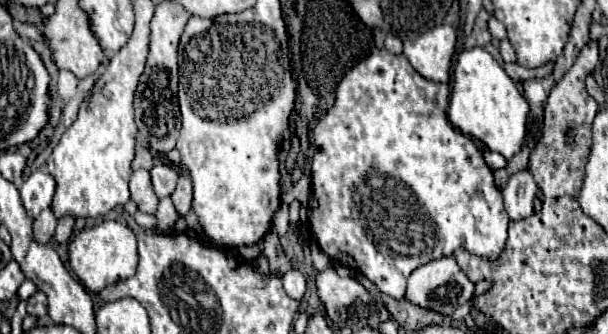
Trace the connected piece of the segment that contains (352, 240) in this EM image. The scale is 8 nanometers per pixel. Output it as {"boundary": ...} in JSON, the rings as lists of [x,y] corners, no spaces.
{"boundary":[[[380,49],[378,53],[370,55],[368,59],[364,59],[362,63],[358,63],[356,67],[352,67],[344,79],[340,81],[338,89],[336,89],[336,103],[334,107],[318,121],[318,125],[314,127],[314,155],[312,155],[312,197],[308,201],[308,209],[310,209],[310,225],[312,225],[312,233],[320,245],[320,249],[334,261],[348,265],[354,271],[360,271],[362,275],[366,275],[382,293],[394,297],[394,299],[402,299],[406,293],[406,281],[408,275],[424,265],[430,263],[434,259],[442,259],[442,257],[452,257],[456,249],[466,249],[468,253],[482,257],[482,259],[498,259],[498,255],[504,249],[504,243],[508,239],[508,215],[504,211],[502,205],[502,195],[498,191],[498,187],[494,185],[494,175],[490,171],[490,167],[486,165],[482,151],[478,149],[478,145],[472,141],[472,137],[464,135],[462,131],[458,131],[450,119],[448,119],[448,99],[450,97],[450,87],[444,83],[434,83],[424,79],[404,55],[394,55],[386,49]]]}

